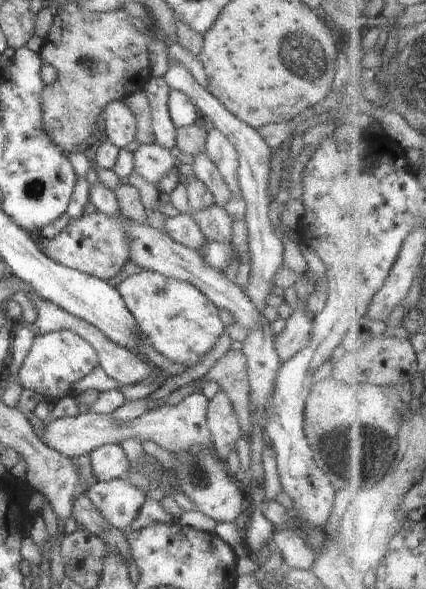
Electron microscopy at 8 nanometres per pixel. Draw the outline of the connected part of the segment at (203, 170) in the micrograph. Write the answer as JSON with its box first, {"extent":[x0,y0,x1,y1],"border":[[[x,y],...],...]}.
{"extent":[191,152,232,209],"border":[[[205,152],[194,155],[194,160],[191,163],[194,174],[200,179],[206,188],[214,195],[215,204],[218,204],[220,208],[224,209],[224,206],[232,201],[232,192],[222,174],[218,172],[216,164],[214,164]]]}

